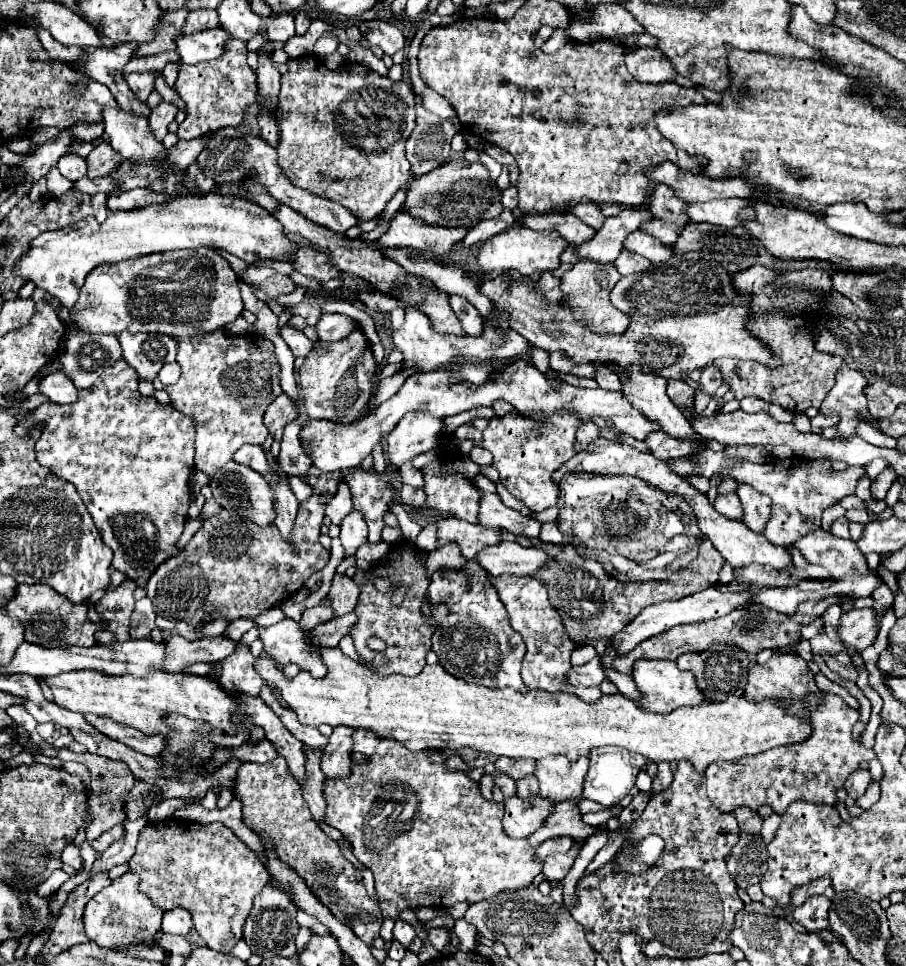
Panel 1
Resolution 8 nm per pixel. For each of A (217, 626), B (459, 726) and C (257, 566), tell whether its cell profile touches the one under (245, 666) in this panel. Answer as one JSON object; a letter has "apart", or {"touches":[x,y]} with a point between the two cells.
{"A":"apart","B":{"touches":[258,672]},"C":"apart"}

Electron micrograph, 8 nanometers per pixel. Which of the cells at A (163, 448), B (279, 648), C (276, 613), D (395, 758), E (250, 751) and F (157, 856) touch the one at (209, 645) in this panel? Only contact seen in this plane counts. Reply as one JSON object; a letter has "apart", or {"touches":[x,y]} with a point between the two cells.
{"A":"apart","B":"apart","C":"apart","D":"apart","E":"apart","F":"apart"}

